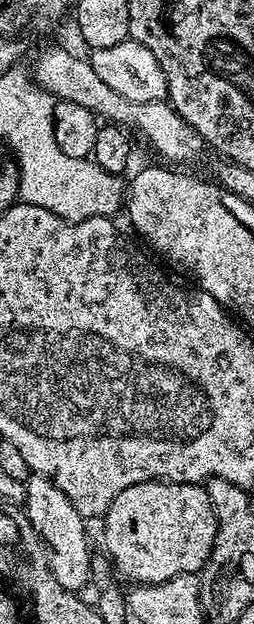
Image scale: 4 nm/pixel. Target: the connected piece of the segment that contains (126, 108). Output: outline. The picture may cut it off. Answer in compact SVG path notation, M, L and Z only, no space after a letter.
M52 49L37 59L34 80L41 89L51 93L53 97L61 101L78 103L79 106L86 107L90 112L95 113L97 118L105 122L125 127L132 127L132 124L136 124L135 132L137 134L140 132L165 157L163 158L165 162L192 161L199 155L200 149L202 150L198 131L194 131L190 123L182 120L167 100L135 105L130 99L122 99L118 91L110 91L110 87L106 87L106 83L98 79L91 60L84 58L83 61L82 58L75 57L74 54L67 53L64 49Z

